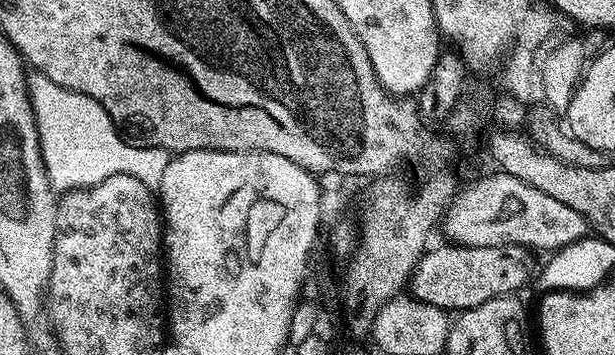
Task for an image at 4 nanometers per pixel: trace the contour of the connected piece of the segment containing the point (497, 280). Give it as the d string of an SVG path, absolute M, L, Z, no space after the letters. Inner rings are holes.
M449 245L427 249L419 258L408 283L409 293L418 301L447 312L461 312L476 308L476 304L484 304L484 300L513 295L529 278L531 281L531 255L527 247Z

